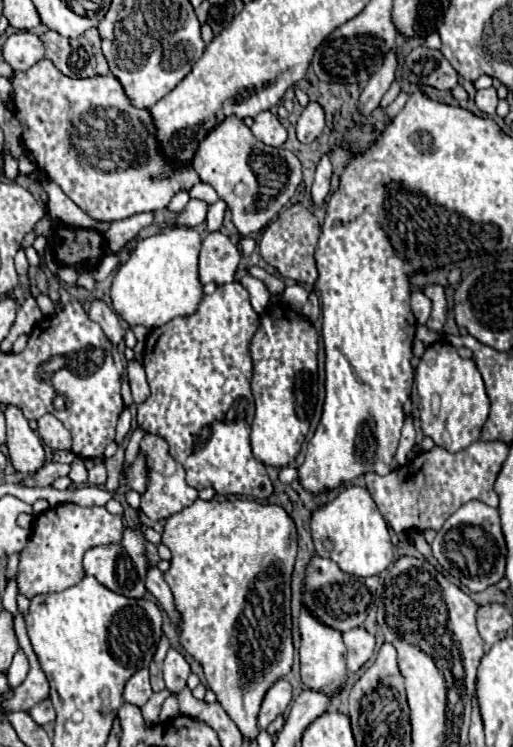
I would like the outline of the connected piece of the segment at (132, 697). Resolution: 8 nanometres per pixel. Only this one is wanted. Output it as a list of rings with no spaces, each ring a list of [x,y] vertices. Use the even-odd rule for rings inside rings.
[[[140,669],[128,679],[124,687],[124,701],[142,707],[150,695],[152,695],[152,689],[150,689],[150,679],[148,679],[148,669]]]

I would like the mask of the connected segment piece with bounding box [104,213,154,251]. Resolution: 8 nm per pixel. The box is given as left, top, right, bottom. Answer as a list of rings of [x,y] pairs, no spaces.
[[[138,213],[122,221],[114,221],[112,227],[104,233],[108,239],[108,251],[118,251],[128,239],[132,239],[142,227],[154,221],[154,213]]]

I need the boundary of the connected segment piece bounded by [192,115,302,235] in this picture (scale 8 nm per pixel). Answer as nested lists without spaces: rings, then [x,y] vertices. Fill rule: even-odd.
[[[230,115],[220,121],[200,143],[192,165],[202,181],[210,183],[218,197],[228,203],[232,221],[240,235],[258,233],[294,195],[302,181],[302,167],[298,157],[286,149],[266,147],[242,119]]]

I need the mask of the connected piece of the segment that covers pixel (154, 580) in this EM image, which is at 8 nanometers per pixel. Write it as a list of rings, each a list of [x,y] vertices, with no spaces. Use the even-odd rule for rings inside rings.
[[[150,567],[150,569],[148,569],[146,589],[160,601],[160,605],[162,605],[162,609],[166,611],[168,619],[178,627],[178,623],[180,623],[180,613],[174,609],[174,595],[172,595],[172,591],[170,591],[168,583],[164,581],[164,577],[162,577],[162,573],[160,573],[158,567]]]

